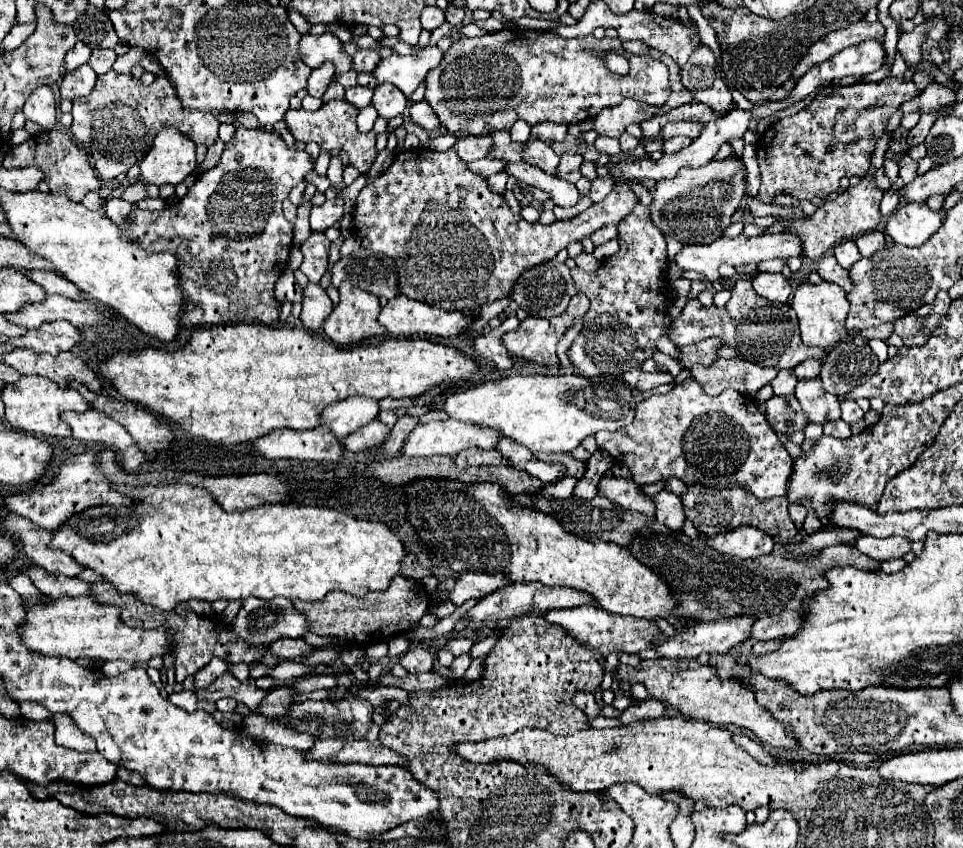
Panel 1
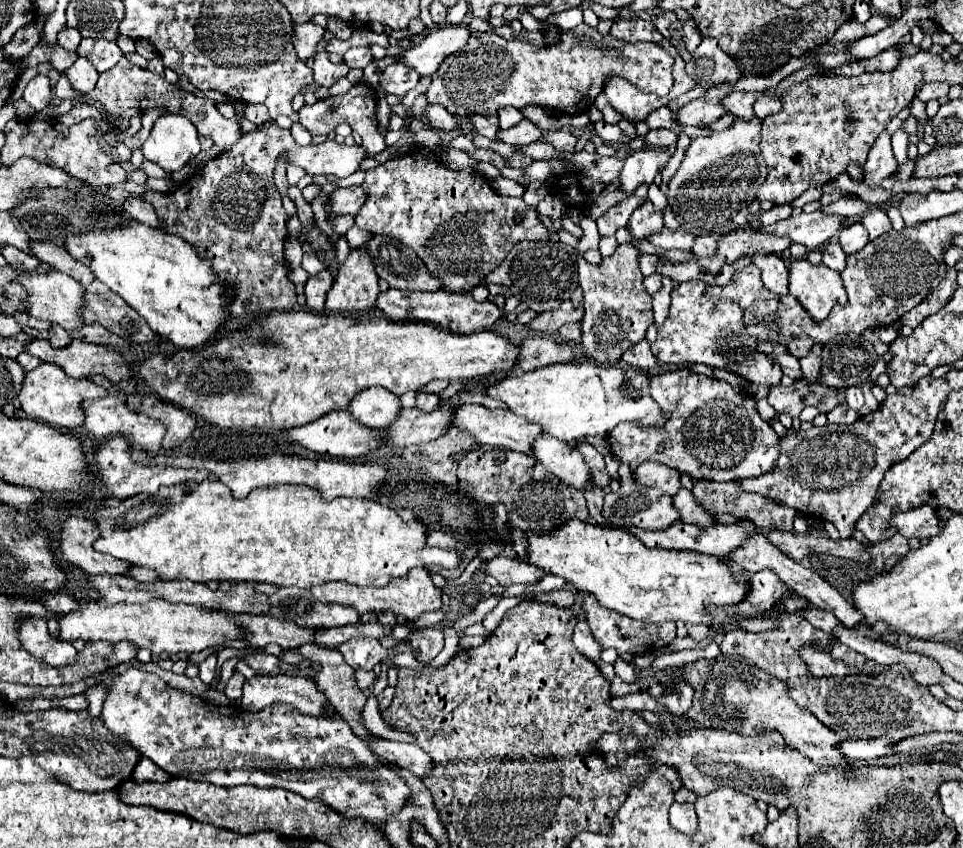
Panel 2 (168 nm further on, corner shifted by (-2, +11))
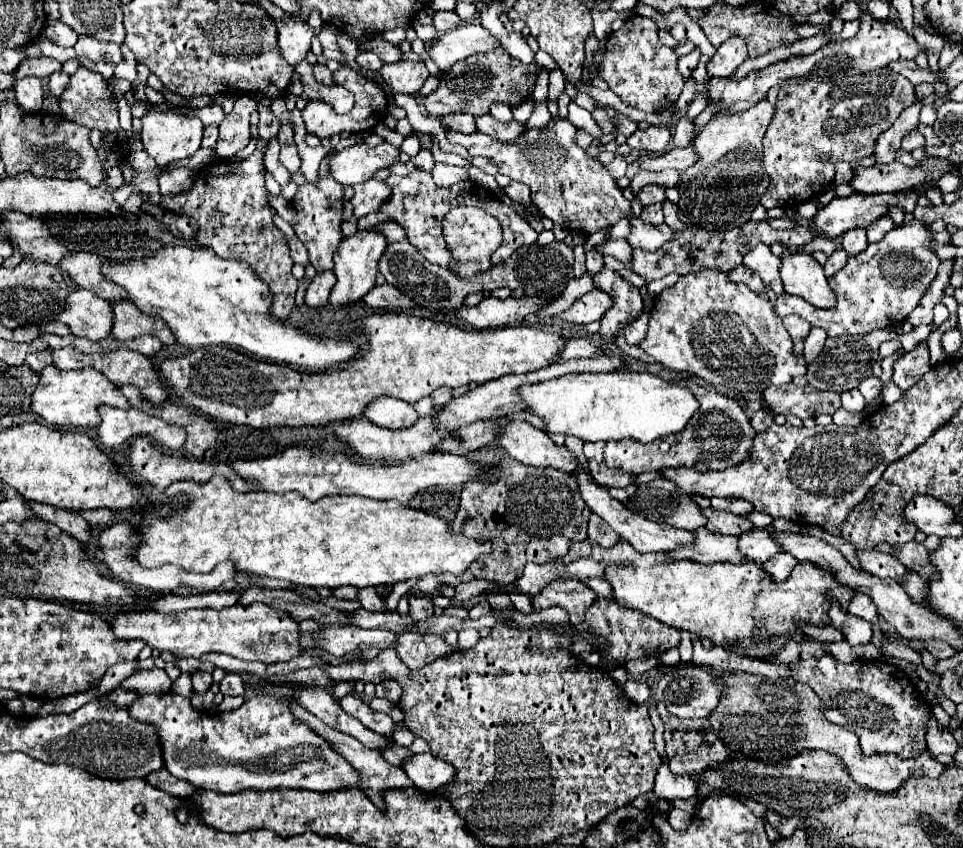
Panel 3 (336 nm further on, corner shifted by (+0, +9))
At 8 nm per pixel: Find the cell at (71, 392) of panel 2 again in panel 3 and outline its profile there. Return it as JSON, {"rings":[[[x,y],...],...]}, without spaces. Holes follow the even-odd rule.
{"rings":[[[49,365],[41,371],[39,385],[33,393],[31,409],[37,415],[41,415],[49,425],[85,429],[85,427],[97,427],[101,423],[101,417],[97,413],[99,405],[111,405],[111,407],[119,407],[119,409],[131,407],[129,399],[119,391],[119,387],[115,383],[111,383],[97,369],[85,367],[79,371],[61,371],[57,367]]]}

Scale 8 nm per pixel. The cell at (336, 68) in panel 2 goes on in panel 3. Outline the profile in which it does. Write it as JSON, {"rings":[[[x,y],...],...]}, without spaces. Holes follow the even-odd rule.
{"rings":[[[317,63],[317,65],[315,65],[315,79],[317,79],[321,85],[333,85],[331,71],[329,71],[327,65],[323,65],[323,63]]]}

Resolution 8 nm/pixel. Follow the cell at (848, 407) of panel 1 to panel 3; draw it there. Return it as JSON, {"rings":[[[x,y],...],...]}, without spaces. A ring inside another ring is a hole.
{"rings":[[[851,389],[847,393],[841,395],[841,401],[843,401],[843,409],[847,411],[853,411],[853,413],[861,413],[865,409],[865,399],[863,395],[859,393],[859,389]]]}

